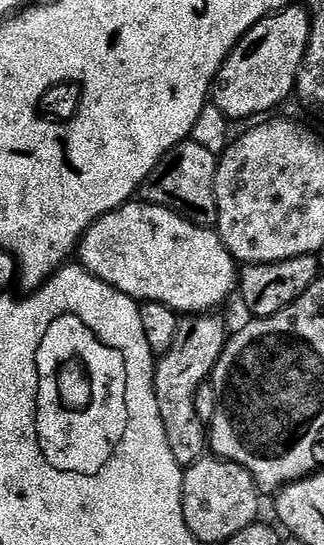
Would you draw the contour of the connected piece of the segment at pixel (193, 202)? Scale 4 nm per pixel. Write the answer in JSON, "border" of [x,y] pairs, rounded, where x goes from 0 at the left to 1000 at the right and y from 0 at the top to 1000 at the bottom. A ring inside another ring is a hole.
{"border":[[[590,253],[568,257],[528,272],[494,292],[488,305],[475,305],[475,312],[463,312],[463,319],[444,328],[444,339],[432,343],[429,365],[448,374],[500,378],[543,389],[627,418],[654,418],[673,400],[673,371],[660,356],[670,292],[667,283],[648,281]]]}

